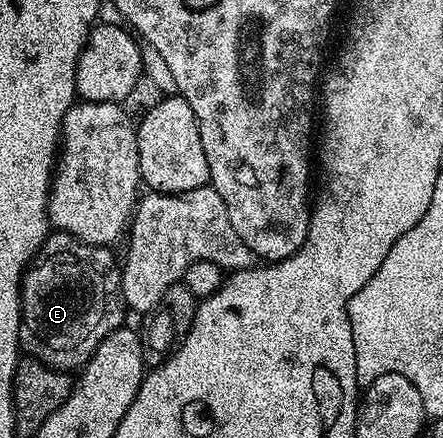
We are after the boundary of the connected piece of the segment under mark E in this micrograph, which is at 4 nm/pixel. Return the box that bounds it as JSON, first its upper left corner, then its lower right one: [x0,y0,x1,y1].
[18,245,128,373]

